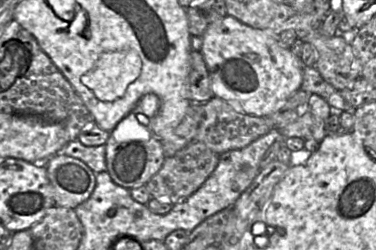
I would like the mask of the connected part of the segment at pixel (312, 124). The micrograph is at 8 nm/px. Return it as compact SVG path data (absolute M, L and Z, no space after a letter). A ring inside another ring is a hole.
M311 94L307 110L295 121L279 129L284 138L300 137L321 142L328 135L331 106L317 94Z

